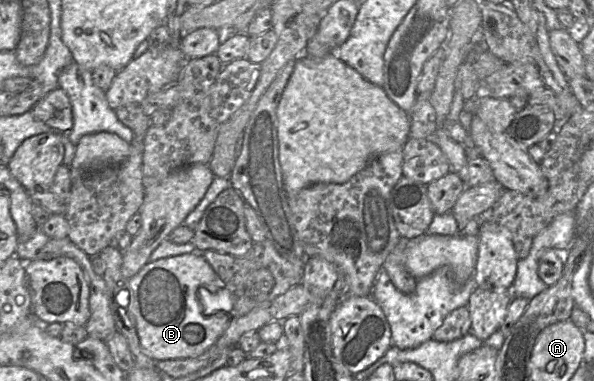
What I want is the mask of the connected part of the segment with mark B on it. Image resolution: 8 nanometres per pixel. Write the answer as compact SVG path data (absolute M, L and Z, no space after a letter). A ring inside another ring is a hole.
M201 252L150 261L128 282L130 311L141 347L155 361L200 356L220 338L229 325L231 317L226 312L205 314L203 311L199 288L207 288L216 295L225 284Z

